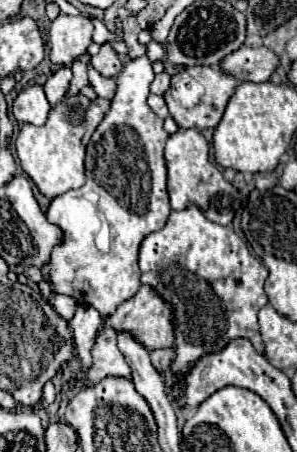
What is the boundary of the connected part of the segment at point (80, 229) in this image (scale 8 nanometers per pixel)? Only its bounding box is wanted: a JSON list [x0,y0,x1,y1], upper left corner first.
[47,54,171,316]

